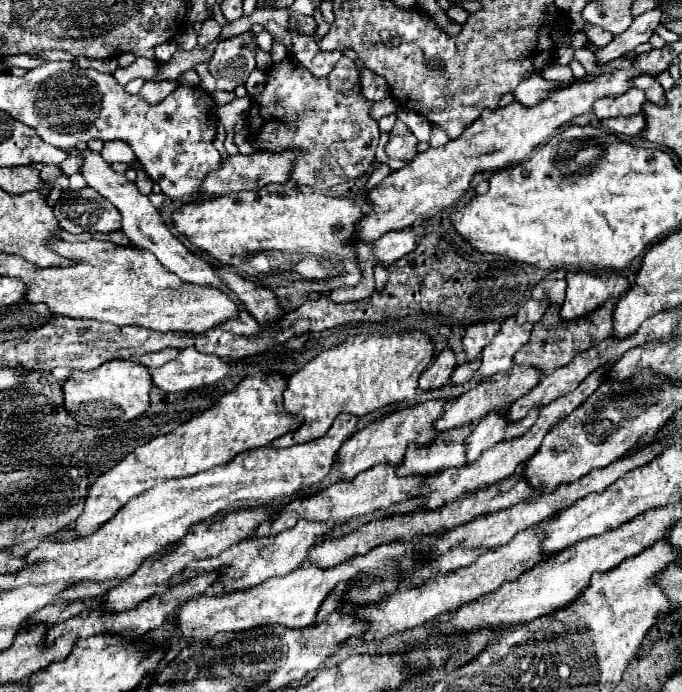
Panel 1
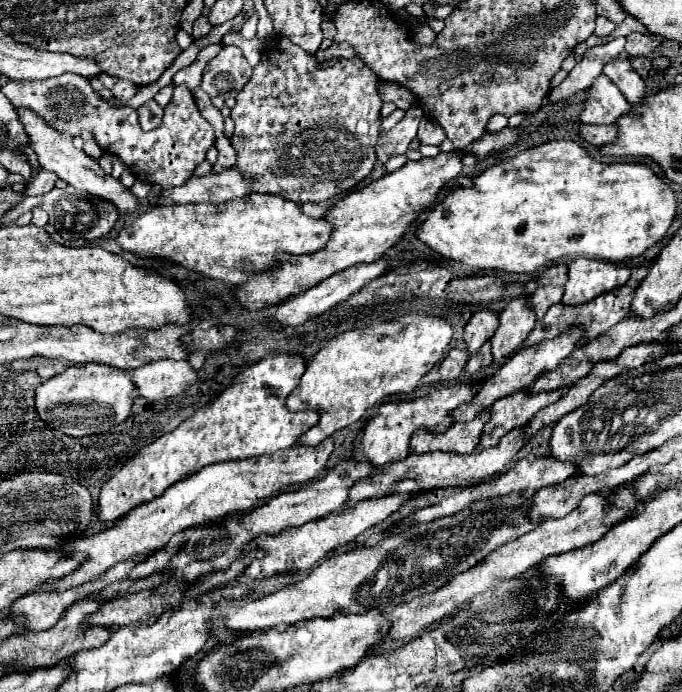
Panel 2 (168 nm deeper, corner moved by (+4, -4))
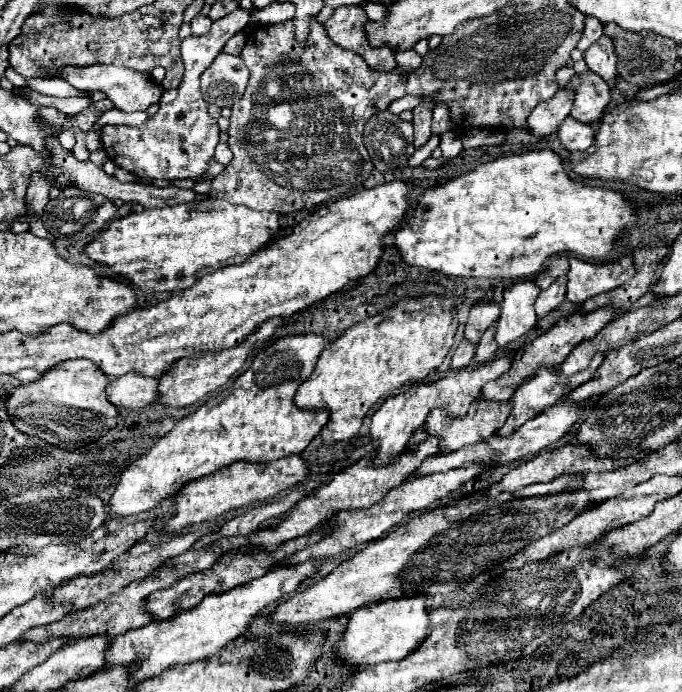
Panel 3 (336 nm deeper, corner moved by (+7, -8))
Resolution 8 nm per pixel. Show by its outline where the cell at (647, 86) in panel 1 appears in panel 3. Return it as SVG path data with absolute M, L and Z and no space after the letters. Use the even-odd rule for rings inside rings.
M602 36L600 42L594 42L584 52L584 60L592 72L600 74L608 82L610 88L618 86L618 66L616 66L618 62L616 62L616 52L614 52L612 40Z

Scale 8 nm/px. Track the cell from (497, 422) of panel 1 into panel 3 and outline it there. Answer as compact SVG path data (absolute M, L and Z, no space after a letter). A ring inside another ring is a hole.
M596 354L586 370L582 370L570 378L558 376L558 368L540 370L540 374L536 374L536 378L524 382L520 388L516 388L514 396L510 398L512 412L510 412L506 424L496 434L512 436L520 424L524 424L532 416L540 414L544 408L556 404L566 394L566 390L564 390L566 382L572 382L574 386L578 386L578 384L586 382L588 378L592 378L596 368L602 364L602 358L604 358L602 354ZM560 382L564 382L564 384L560 384Z

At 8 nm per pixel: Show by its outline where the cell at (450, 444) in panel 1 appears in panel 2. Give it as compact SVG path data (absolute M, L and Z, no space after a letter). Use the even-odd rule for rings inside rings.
M489 410L479 412L471 422L455 422L443 434L433 436L431 450L443 450L453 454L471 454L479 444L483 426L489 422Z

